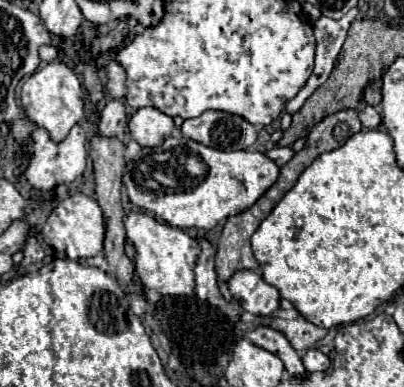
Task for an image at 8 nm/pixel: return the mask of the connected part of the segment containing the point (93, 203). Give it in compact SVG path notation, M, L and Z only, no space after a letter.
M81 192L71 194L69 198L61 200L53 208L53 212L49 214L41 234L43 234L45 244L49 244L57 254L63 254L63 256L73 258L73 260L93 258L103 250L103 238L105 238L103 210L97 204L97 200L91 196L85 196Z

